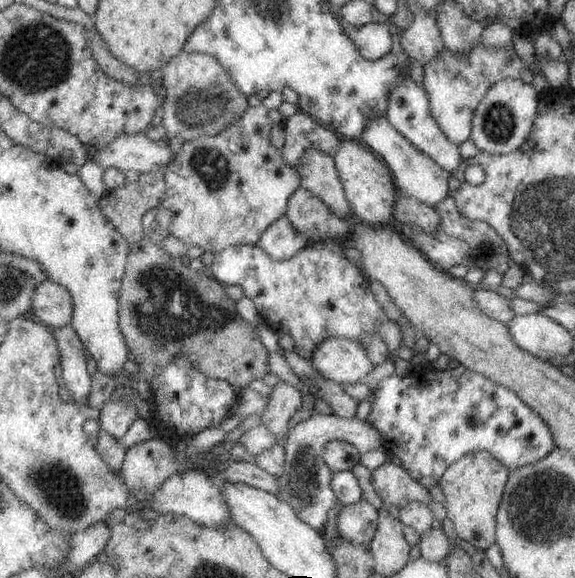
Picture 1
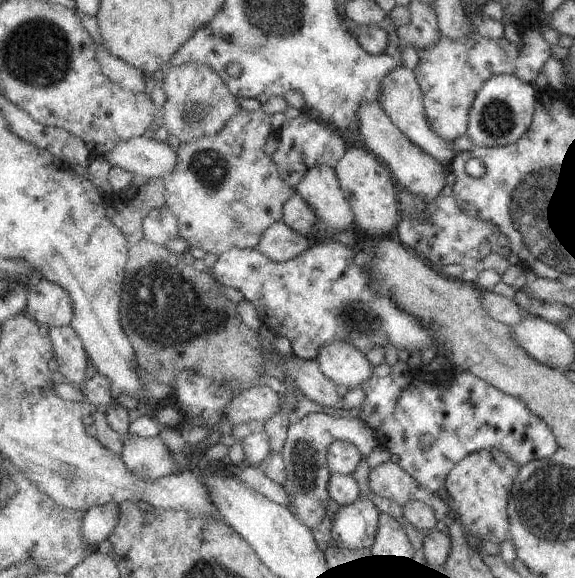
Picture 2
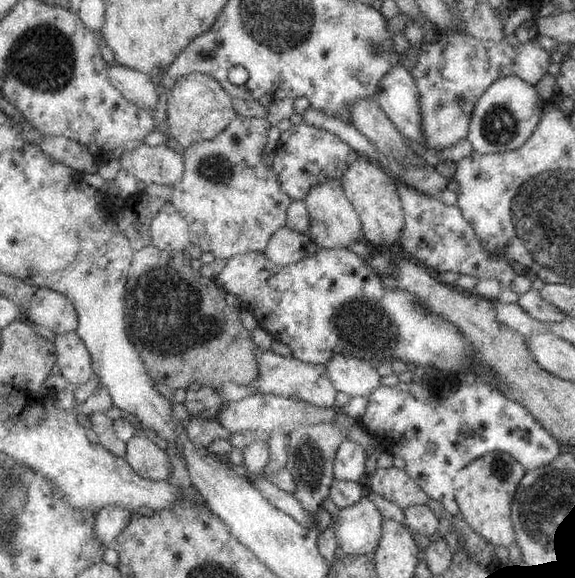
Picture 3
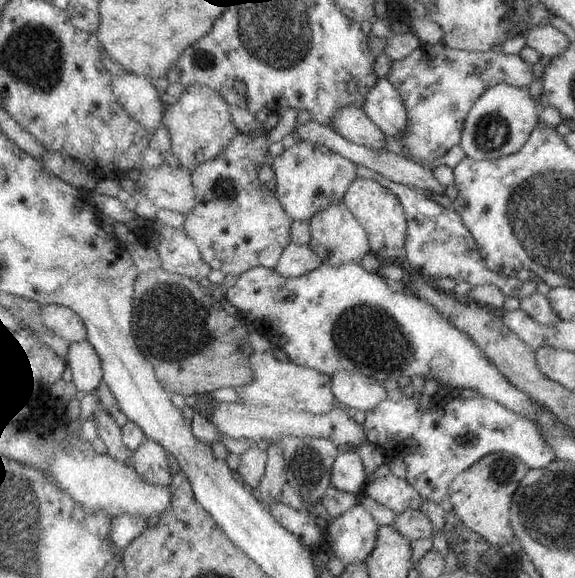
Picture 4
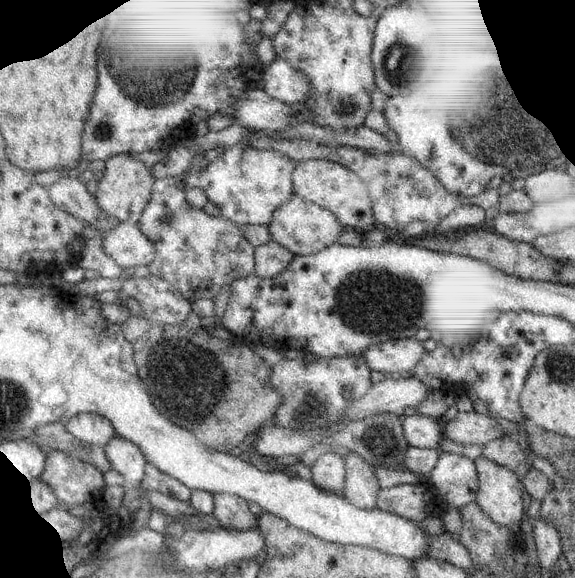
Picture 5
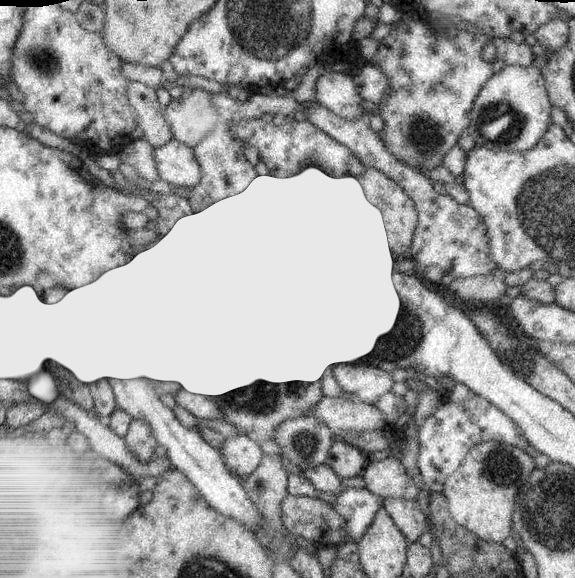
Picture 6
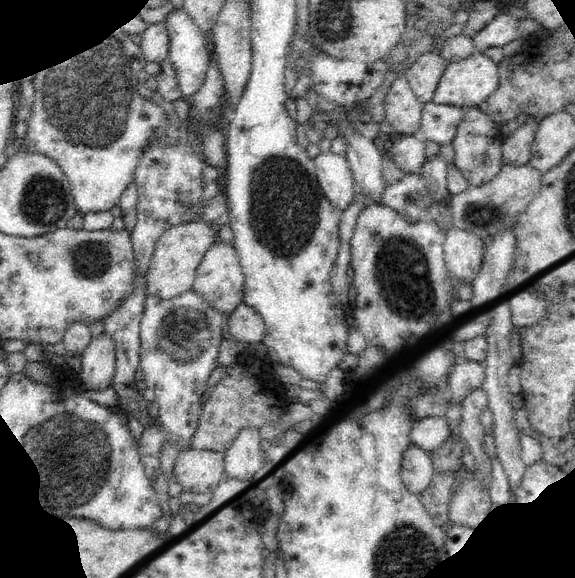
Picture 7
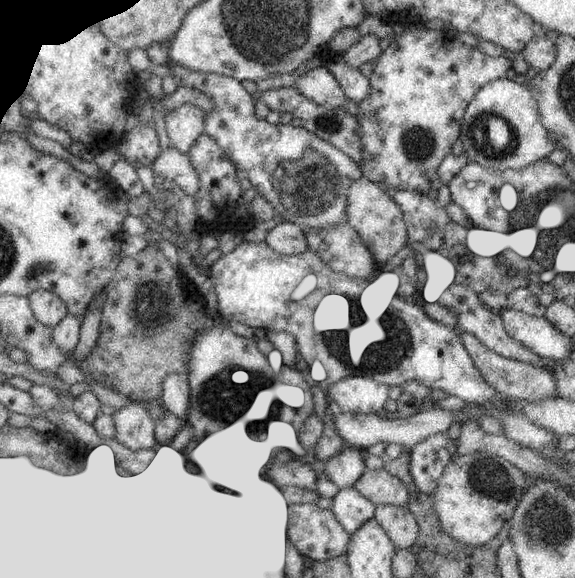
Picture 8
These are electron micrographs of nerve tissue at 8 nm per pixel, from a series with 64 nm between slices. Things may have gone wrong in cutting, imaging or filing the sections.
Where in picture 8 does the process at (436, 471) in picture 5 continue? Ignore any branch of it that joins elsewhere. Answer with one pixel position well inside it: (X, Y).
(352, 510)

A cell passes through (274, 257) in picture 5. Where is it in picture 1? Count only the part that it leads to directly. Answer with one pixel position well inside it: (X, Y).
(280, 240)

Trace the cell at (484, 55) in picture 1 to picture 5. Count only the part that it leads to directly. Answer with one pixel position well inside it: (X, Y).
(323, 37)

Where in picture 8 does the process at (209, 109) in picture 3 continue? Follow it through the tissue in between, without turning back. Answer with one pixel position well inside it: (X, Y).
(184, 124)

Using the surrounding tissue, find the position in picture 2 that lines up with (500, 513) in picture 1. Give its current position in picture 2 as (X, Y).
(512, 508)

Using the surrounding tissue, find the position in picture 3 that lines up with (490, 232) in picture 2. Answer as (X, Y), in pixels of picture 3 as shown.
(494, 237)

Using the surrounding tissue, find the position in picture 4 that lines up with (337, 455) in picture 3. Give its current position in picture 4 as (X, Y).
(335, 465)

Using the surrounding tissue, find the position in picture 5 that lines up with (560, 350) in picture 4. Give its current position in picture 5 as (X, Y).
(552, 230)

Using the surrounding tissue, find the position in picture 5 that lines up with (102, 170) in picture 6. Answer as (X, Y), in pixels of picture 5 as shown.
(73, 284)

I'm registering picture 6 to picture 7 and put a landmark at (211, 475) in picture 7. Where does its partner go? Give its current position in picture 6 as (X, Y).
(181, 129)

